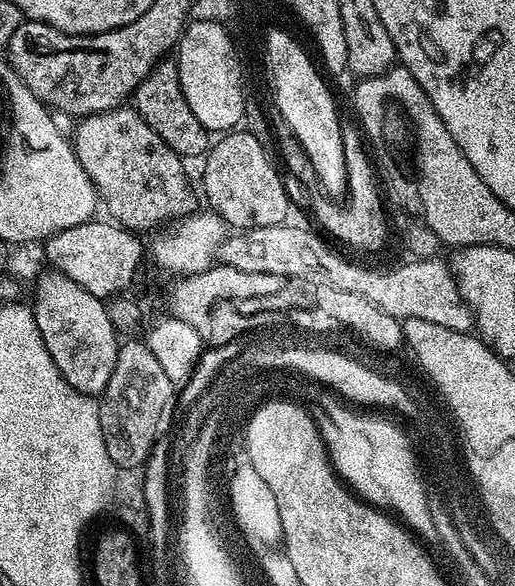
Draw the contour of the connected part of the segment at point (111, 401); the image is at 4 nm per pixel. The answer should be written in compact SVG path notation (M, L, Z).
M125 340L118 349L116 367L99 400L101 433L109 458L119 469L143 466L160 435L170 429L178 389L143 341Z

